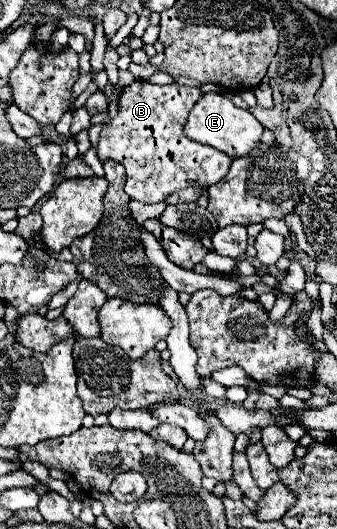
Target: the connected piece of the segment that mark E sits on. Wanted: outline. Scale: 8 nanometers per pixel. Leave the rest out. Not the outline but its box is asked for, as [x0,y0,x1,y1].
[183,94,263,158]

